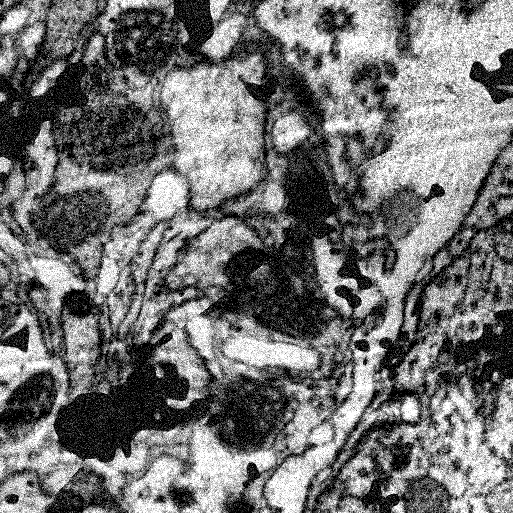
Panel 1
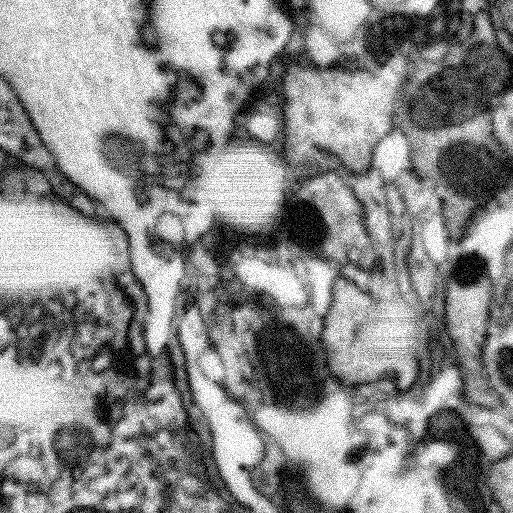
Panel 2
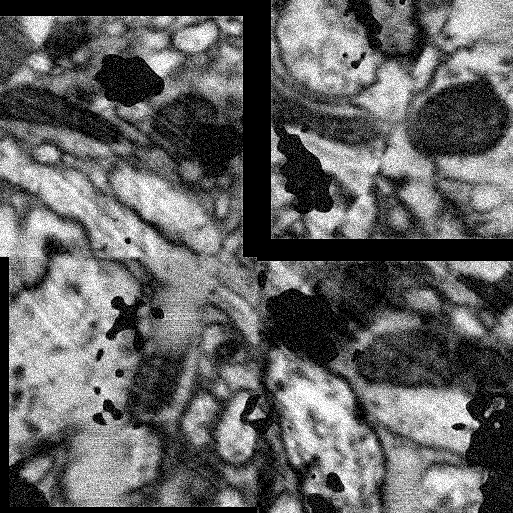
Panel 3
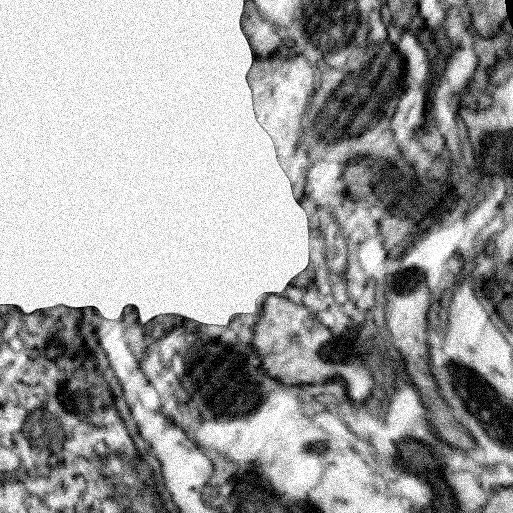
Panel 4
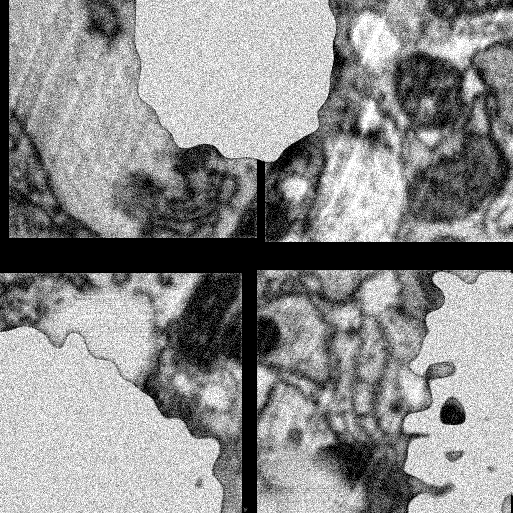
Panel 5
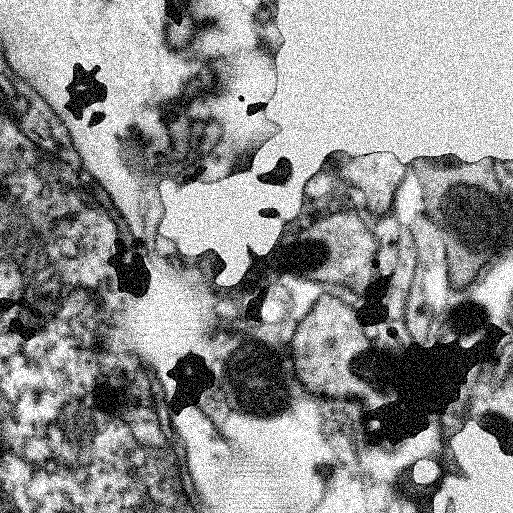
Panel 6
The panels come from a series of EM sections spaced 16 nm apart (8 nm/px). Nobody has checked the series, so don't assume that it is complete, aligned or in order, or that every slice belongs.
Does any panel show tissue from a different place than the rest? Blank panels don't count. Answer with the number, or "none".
3

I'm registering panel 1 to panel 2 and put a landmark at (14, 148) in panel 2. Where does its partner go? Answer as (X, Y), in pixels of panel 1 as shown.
(501, 210)

